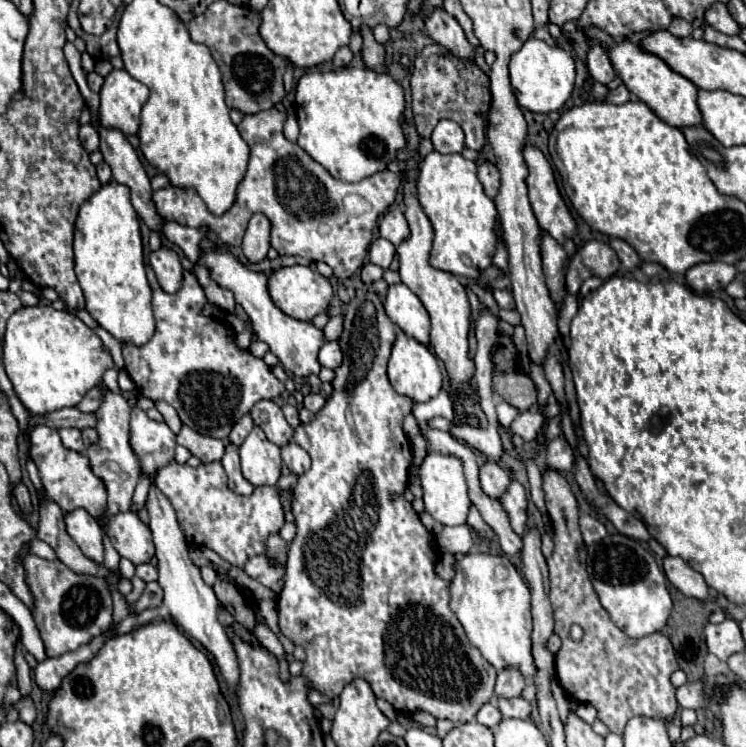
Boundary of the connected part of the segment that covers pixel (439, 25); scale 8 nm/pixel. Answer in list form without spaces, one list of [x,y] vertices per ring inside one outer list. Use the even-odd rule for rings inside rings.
[[[434,9],[424,19],[424,29],[426,29],[430,39],[434,39],[436,43],[444,45],[450,53],[454,53],[454,55],[458,55],[462,59],[474,59],[472,45],[468,43],[462,27],[444,9]]]

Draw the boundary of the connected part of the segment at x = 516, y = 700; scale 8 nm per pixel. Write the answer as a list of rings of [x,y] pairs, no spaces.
[[[496,697],[496,705],[504,717],[516,717],[516,719],[530,719],[530,703],[522,697]]]

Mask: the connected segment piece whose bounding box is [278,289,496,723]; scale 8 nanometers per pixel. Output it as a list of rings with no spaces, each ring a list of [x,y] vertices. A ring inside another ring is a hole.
[[[358,289],[356,295],[346,305],[346,313],[344,313],[344,331],[342,331],[342,337],[338,339],[338,345],[344,353],[344,361],[342,361],[342,365],[338,365],[338,369],[334,369],[336,377],[332,381],[332,395],[326,399],[326,405],[314,415],[314,419],[310,423],[300,423],[300,427],[294,429],[294,441],[298,441],[298,445],[302,445],[302,449],[306,449],[306,453],[312,457],[312,469],[306,475],[302,475],[298,485],[294,487],[292,513],[296,519],[298,533],[296,533],[292,545],[288,547],[286,581],[284,581],[284,589],[282,589],[284,593],[280,593],[280,597],[278,597],[280,631],[292,643],[300,643],[300,647],[306,651],[302,675],[314,685],[316,691],[324,693],[328,699],[332,699],[332,697],[336,699],[352,679],[362,677],[372,685],[376,697],[382,697],[388,703],[392,703],[396,711],[404,711],[404,713],[428,711],[436,719],[450,719],[454,723],[466,723],[466,721],[472,721],[476,717],[478,709],[492,699],[496,671],[480,655],[480,651],[470,645],[460,621],[450,611],[450,605],[448,605],[450,603],[450,591],[448,591],[450,581],[440,579],[434,571],[434,563],[436,563],[434,537],[420,523],[420,517],[416,515],[412,505],[402,499],[402,493],[408,487],[408,469],[410,469],[410,441],[408,441],[406,433],[402,431],[402,421],[412,411],[414,401],[406,395],[396,393],[388,381],[388,375],[386,375],[386,363],[388,363],[390,349],[396,339],[396,329],[398,327],[384,313],[384,305],[378,299],[378,295],[374,291]]]

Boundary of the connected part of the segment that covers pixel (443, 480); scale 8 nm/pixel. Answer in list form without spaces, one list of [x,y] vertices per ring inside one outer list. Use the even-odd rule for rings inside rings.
[[[430,451],[422,461],[418,475],[424,489],[426,513],[430,513],[442,525],[464,525],[470,509],[470,499],[468,499],[468,485],[464,479],[462,461],[458,461],[458,457],[454,455],[442,455],[442,453]]]

